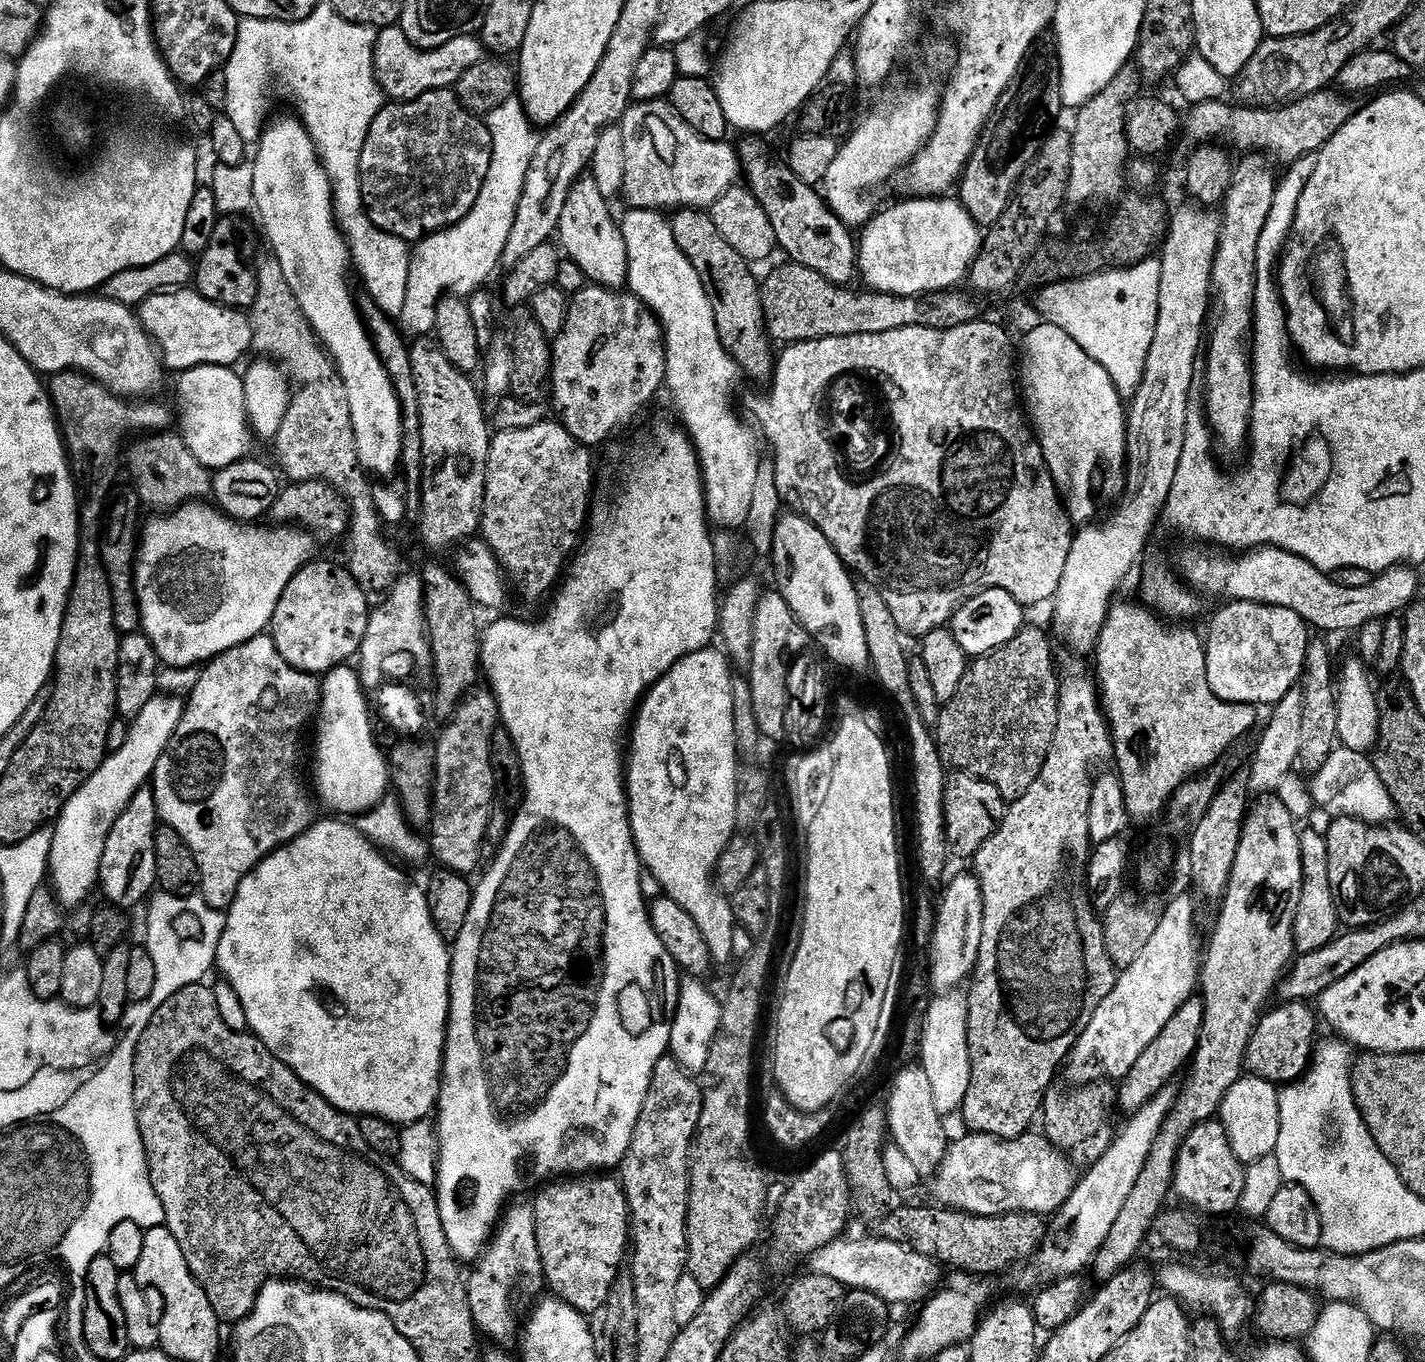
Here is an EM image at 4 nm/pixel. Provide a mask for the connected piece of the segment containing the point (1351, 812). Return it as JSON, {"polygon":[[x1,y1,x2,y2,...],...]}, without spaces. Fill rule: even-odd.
{"polygon":[[1343,746,1333,748,1324,764,1315,769,1310,779,1312,802,1317,809,1329,812,1329,817,1349,816,1367,824,1387,825,1391,816,1397,815,1394,802,1378,778,1375,763,1365,753,1355,752]]}

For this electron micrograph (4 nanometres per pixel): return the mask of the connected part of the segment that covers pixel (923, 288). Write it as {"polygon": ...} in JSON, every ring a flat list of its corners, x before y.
{"polygon":[[907,198,901,204,893,206,889,212,881,211,873,216,872,221,859,233,858,236,858,272,869,289,874,292,892,292,895,296,922,296,930,292,946,292,955,289,957,286,965,283,969,275,972,264,979,256,982,247,982,228,981,225,974,222,974,218,965,210,964,205,956,198]]}

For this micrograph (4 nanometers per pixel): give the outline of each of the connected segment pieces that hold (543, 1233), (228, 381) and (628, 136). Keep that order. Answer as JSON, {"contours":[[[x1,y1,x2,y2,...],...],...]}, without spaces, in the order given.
{"contours":[[[584,1174,579,1178,552,1182,541,1188,544,1189,537,1194,536,1200,534,1199,534,1207,538,1230,538,1254,542,1254,547,1287,552,1287,551,1295,555,1299,565,1300,574,1310,585,1314,599,1313,614,1286,616,1277,621,1275,620,1263,623,1260,625,1263,626,1249,630,1244,628,1199,624,1193,624,1185,612,1174]],[[198,366,179,373,176,384,178,435,190,446,190,454,209,470,234,466,253,455,254,433,248,423,244,382,241,373,222,366]],[[667,99,645,100,633,103,626,110,618,125,626,142,626,182,623,199,628,199,627,207,651,208,653,210,679,210,681,208,699,208,708,210,733,185,741,179,742,169,737,149,728,142,703,140,688,123,680,117]]]}

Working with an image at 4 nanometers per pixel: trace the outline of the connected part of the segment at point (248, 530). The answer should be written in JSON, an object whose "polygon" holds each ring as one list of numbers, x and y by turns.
{"polygon":[[193,502,169,511,167,514,156,514,152,521,145,523,142,528,142,537,138,549,136,562,136,597,140,602,140,622,143,635,154,646,156,655,159,656,161,665,170,668,194,668,207,665,209,662,237,648,239,644,245,644,261,635,271,625,274,618,274,610,282,598,288,583,294,579,296,573,313,559,312,551,318,547,312,533,303,531,295,526,271,526,272,528,260,528,264,526,245,526,237,522,231,516,224,515,219,507,208,502]]}

